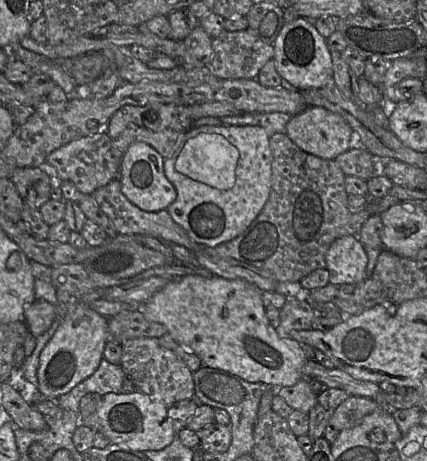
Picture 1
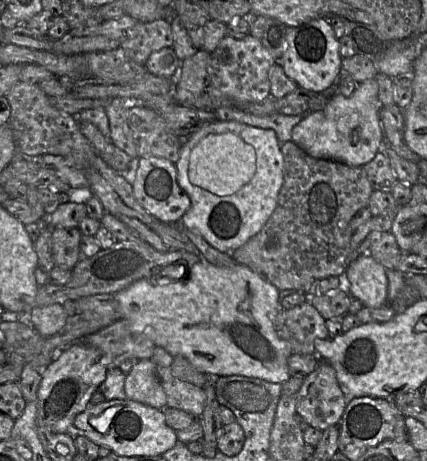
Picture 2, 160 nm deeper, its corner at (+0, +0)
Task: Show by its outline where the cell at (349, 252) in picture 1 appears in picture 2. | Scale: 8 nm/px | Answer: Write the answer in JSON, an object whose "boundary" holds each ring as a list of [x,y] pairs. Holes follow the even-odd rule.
{"boundary":[[[368,253],[347,265],[344,289],[366,307],[380,308],[388,303],[388,277],[386,269]]]}

